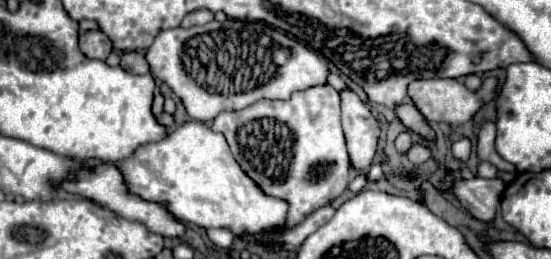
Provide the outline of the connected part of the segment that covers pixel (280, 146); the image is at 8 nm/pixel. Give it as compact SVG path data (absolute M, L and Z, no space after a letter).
M329 83L311 85L305 91L295 91L287 101L261 99L241 111L223 111L215 117L213 131L221 131L225 135L237 163L243 167L243 171L247 171L247 175L251 175L251 179L255 179L255 183L259 183L259 187L263 187L263 191L279 199L287 199L289 227L295 227L319 207L329 205L349 185L351 163L341 131L339 93Z

